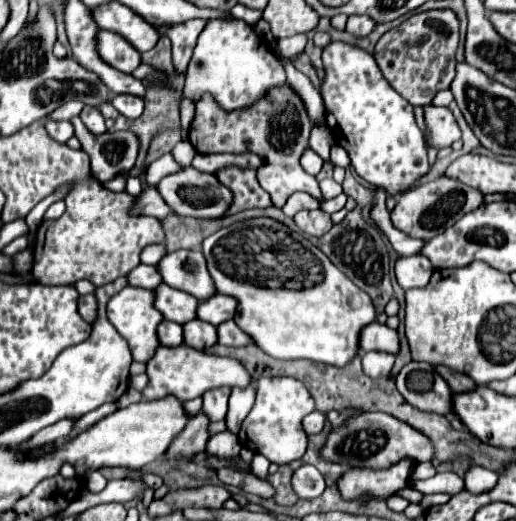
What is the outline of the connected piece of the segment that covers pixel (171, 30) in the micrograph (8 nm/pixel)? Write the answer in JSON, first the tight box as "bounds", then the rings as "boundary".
{"bounds":[160,19,206,73],"boundary":[[[190,19],[182,21],[176,25],[162,25],[160,35],[166,35],[172,41],[172,63],[174,63],[174,73],[184,73],[192,49],[196,45],[196,37],[200,35],[200,29],[204,29],[206,21],[202,19]]]}

